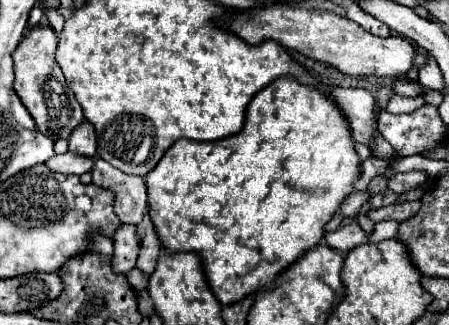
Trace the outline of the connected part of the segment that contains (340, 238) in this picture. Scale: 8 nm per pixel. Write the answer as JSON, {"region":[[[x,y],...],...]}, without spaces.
{"region":[[[344,217],[334,233],[326,233],[326,243],[342,253],[348,253],[352,247],[368,243],[368,239],[370,235],[360,227],[358,217]]]}

